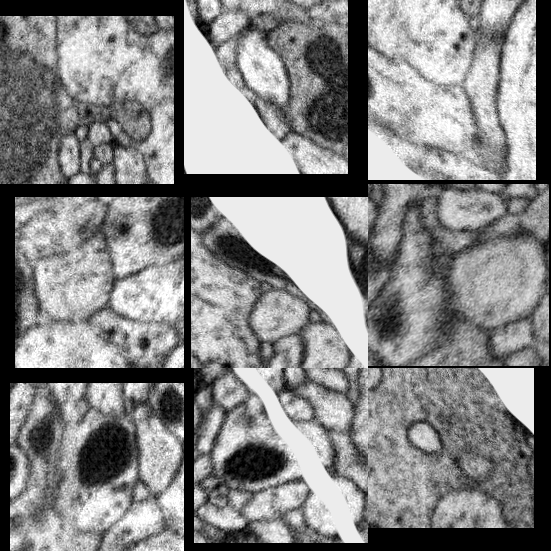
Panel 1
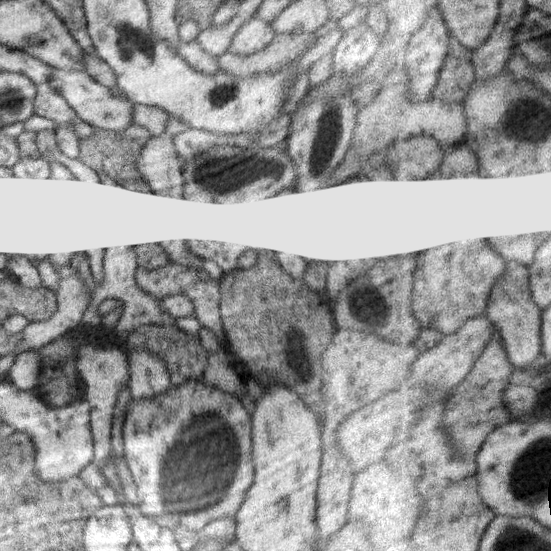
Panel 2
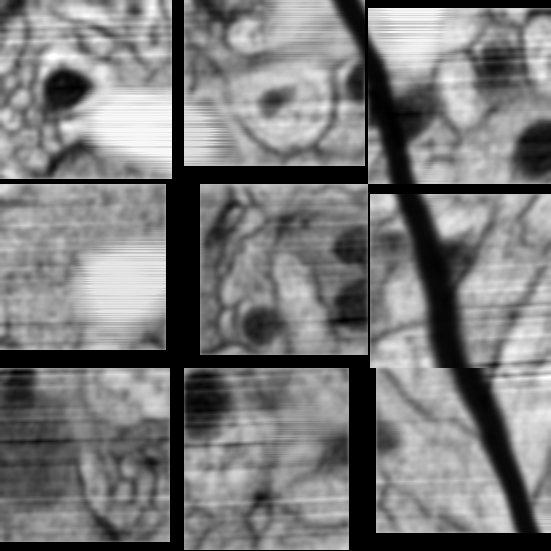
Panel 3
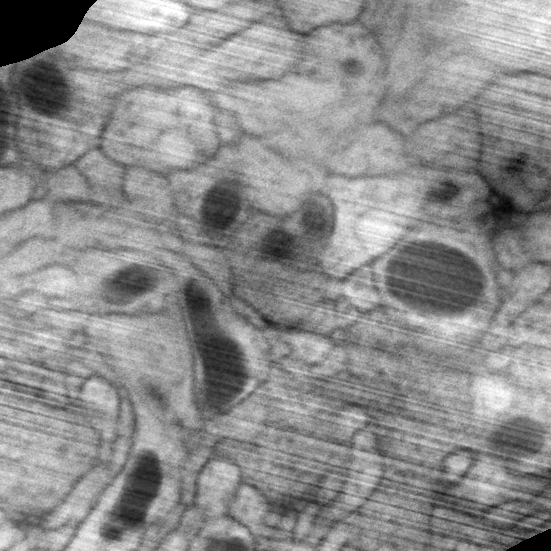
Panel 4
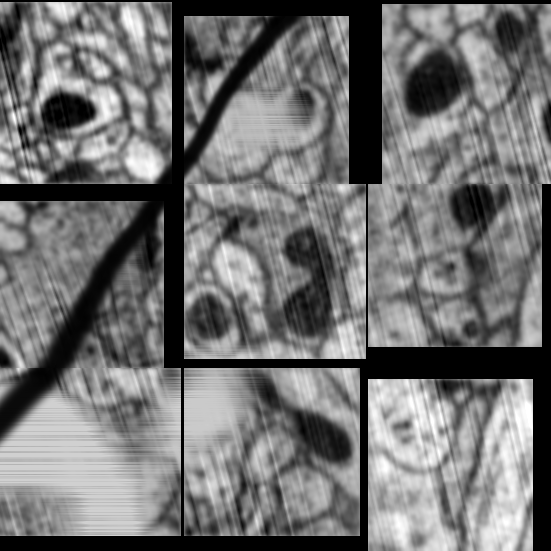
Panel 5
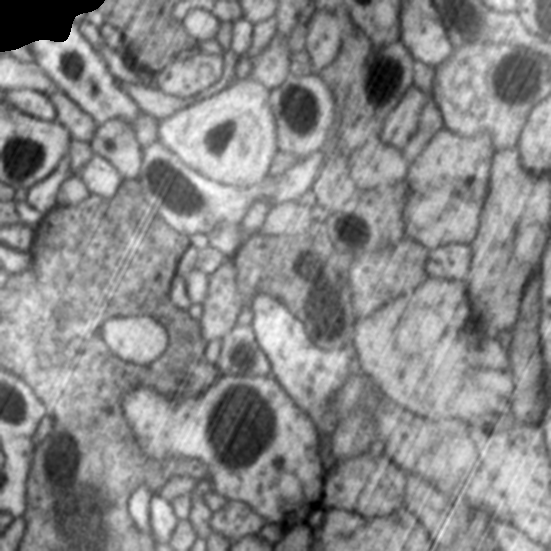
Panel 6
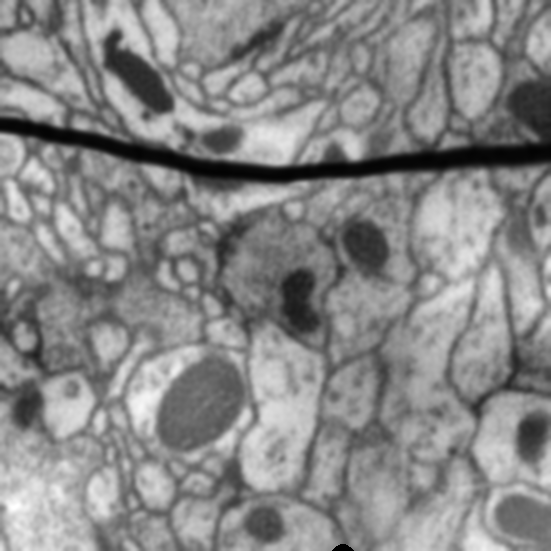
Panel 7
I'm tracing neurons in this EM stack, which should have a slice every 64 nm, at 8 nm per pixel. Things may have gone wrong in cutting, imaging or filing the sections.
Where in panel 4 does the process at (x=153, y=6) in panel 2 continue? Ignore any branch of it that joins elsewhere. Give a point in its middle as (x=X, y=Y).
(x=75, y=507)

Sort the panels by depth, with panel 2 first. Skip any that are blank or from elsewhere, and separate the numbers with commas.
2, 7, 4, 6, 3, 5, 1

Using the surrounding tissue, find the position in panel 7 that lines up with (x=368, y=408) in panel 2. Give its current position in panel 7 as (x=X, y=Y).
(x=367, y=360)

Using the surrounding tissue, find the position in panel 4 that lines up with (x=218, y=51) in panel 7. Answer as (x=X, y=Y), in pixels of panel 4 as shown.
(x=80, y=436)

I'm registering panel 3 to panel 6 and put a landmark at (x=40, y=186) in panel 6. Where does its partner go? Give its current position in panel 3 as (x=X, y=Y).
(x=72, y=122)

